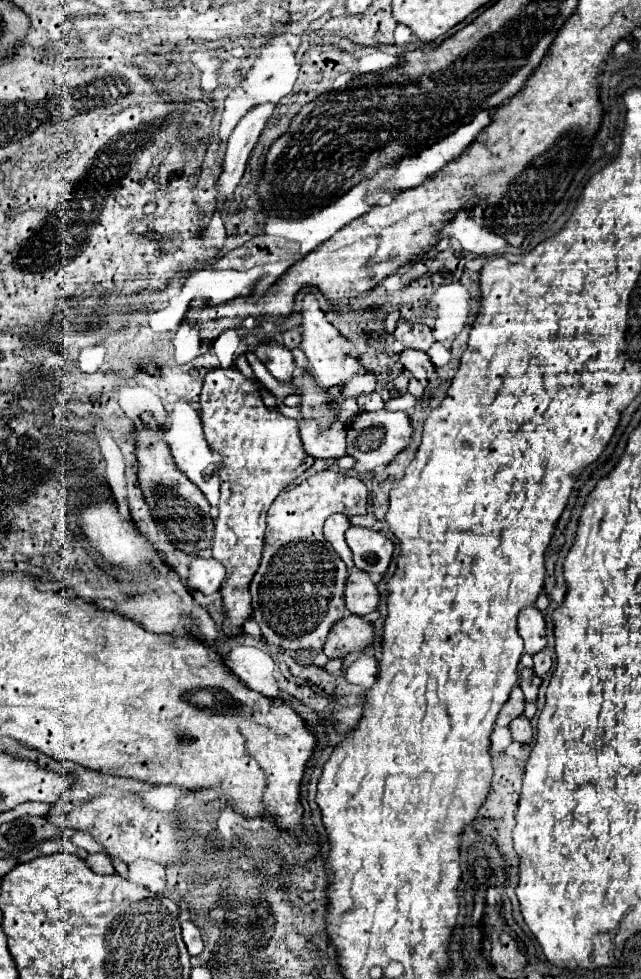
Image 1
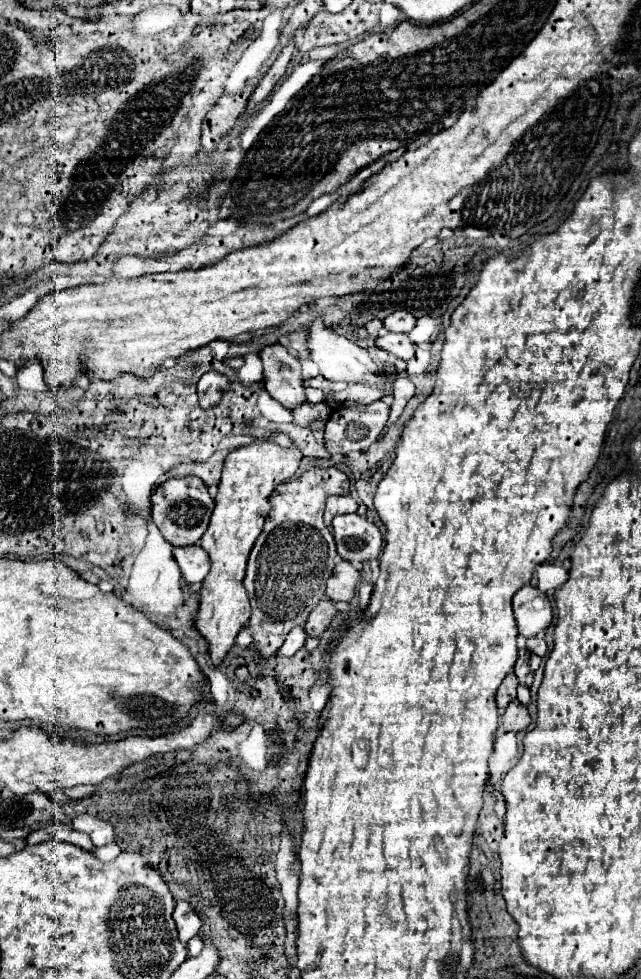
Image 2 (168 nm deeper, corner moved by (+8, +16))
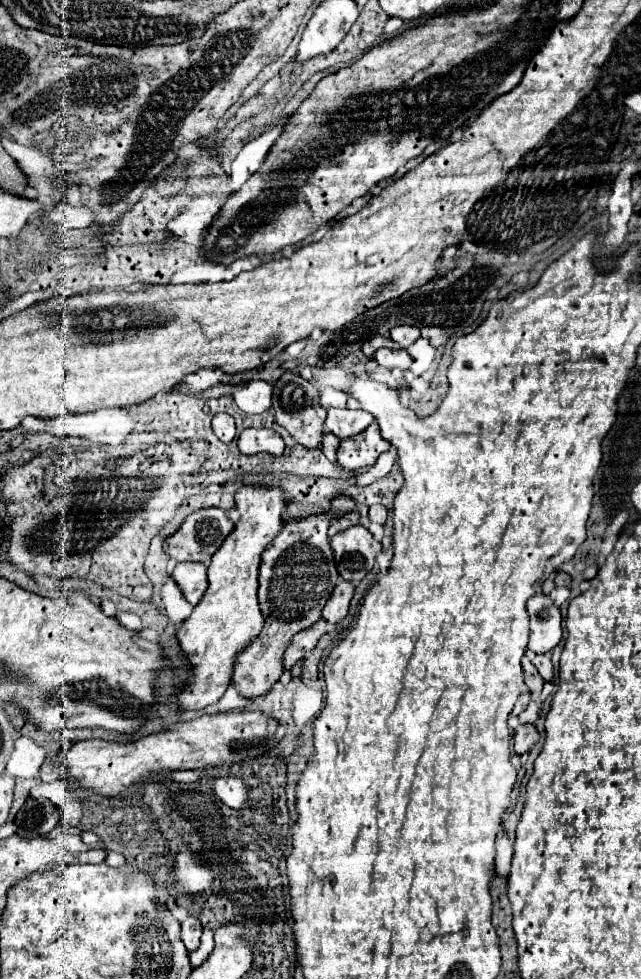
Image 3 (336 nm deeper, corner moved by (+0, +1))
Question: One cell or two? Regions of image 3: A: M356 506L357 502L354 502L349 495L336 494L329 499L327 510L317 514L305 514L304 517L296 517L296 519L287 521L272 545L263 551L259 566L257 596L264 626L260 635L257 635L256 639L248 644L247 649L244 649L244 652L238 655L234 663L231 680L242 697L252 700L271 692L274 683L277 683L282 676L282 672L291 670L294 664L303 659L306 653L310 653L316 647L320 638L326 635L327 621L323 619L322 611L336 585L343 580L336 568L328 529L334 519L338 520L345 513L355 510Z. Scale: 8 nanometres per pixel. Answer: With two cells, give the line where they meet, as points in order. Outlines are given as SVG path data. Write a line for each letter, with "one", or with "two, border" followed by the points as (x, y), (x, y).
A: two, border (322, 618), (309, 627), (300, 630), (291, 639), (283, 652), (284, 670)

